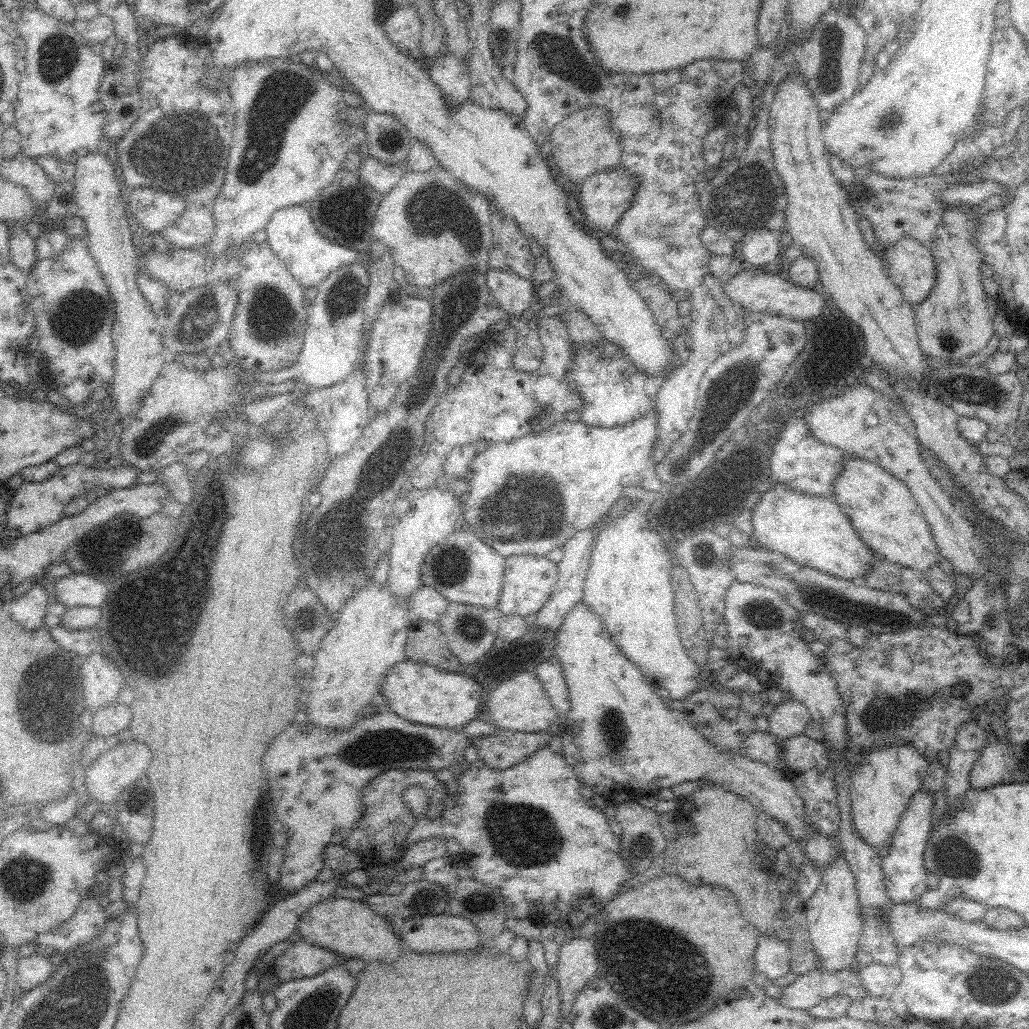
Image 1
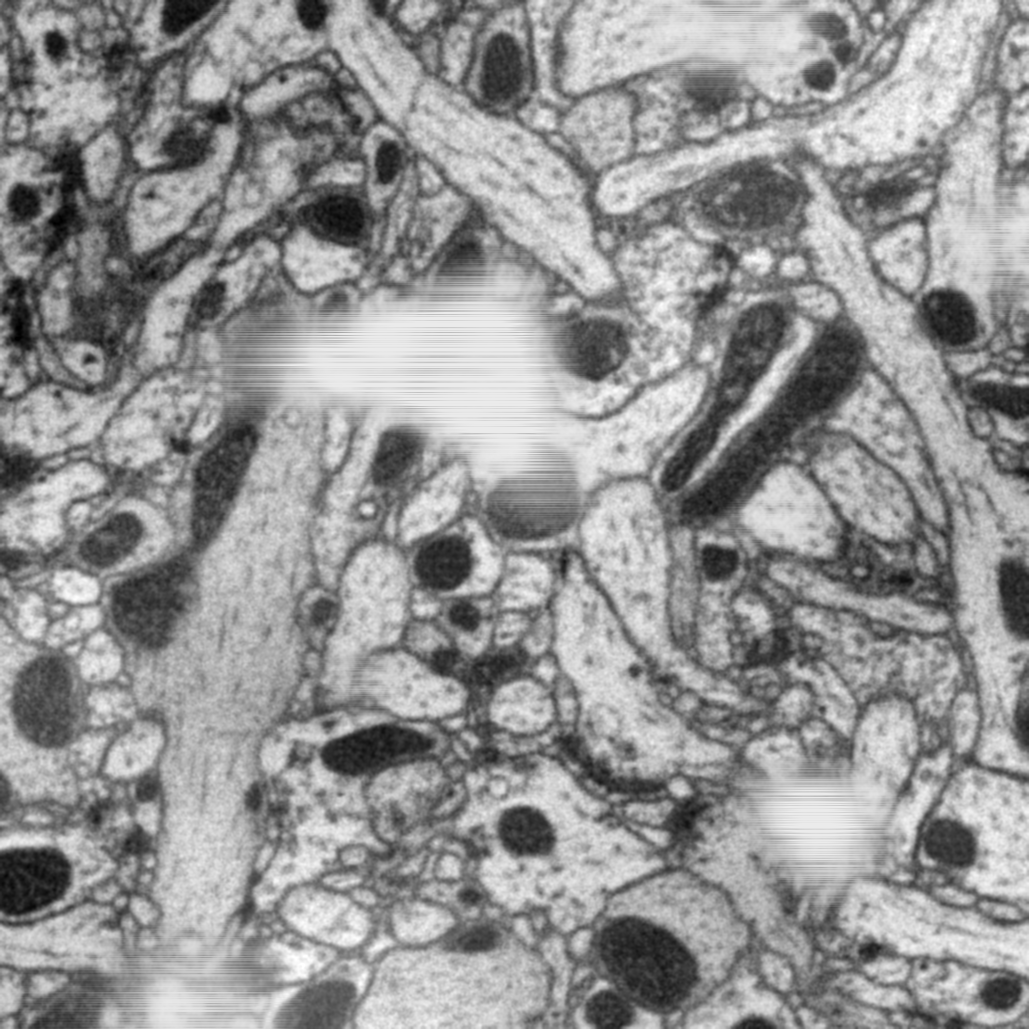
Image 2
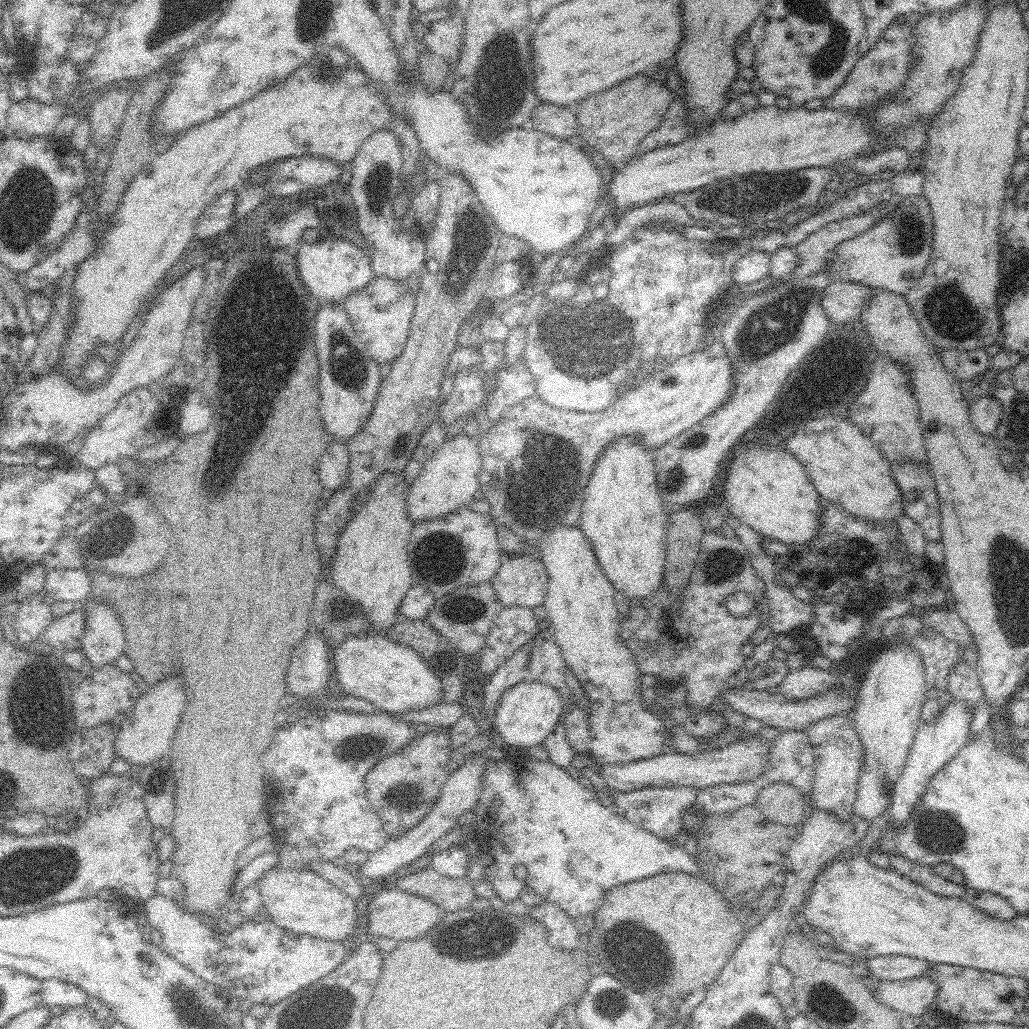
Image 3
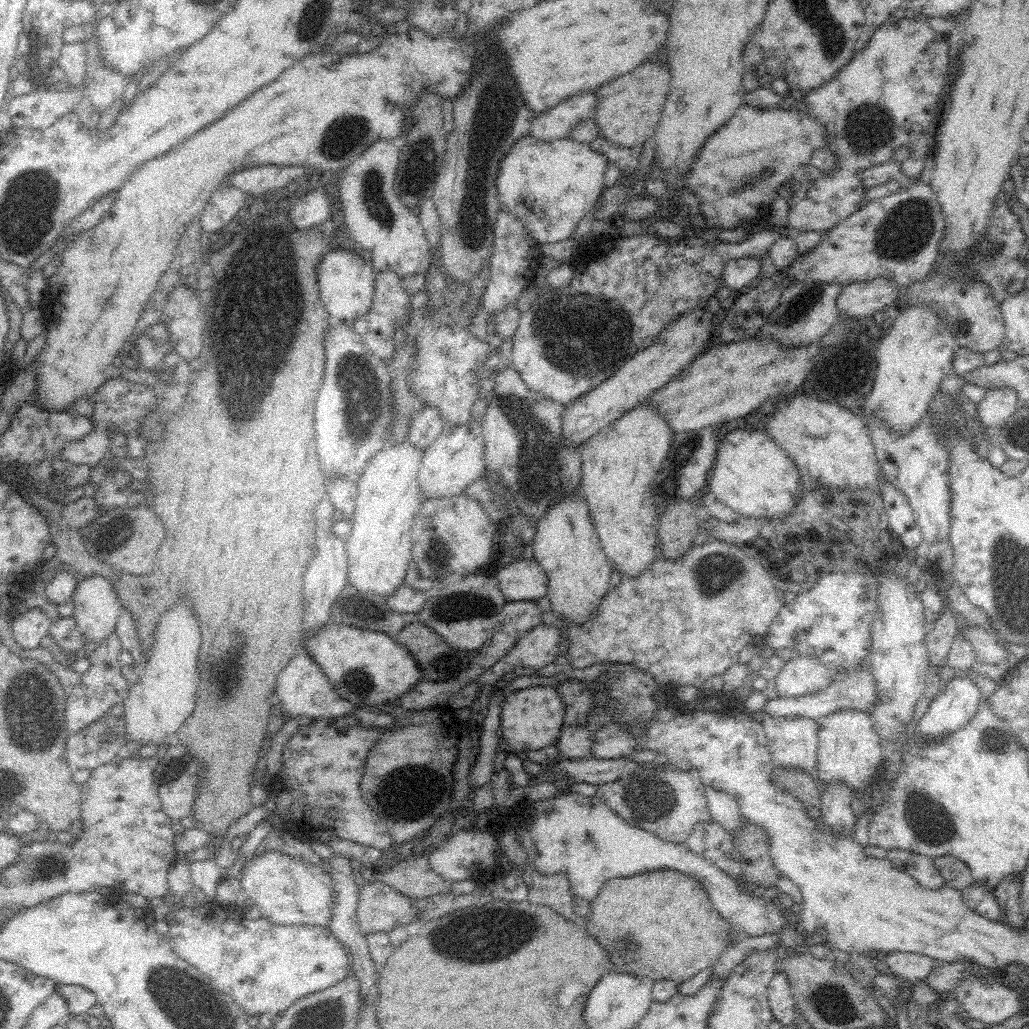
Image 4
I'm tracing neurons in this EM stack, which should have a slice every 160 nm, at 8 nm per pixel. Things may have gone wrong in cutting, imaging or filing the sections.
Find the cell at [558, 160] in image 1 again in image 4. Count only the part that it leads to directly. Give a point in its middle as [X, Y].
[628, 111]

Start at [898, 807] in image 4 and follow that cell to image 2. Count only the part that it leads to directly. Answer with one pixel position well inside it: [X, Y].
[1006, 840]

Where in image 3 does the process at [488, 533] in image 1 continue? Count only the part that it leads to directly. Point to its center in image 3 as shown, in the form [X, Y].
[535, 463]

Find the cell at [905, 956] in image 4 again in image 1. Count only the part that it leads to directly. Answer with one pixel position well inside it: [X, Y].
[880, 983]

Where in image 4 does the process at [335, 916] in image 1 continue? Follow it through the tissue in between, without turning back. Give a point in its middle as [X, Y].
[289, 891]

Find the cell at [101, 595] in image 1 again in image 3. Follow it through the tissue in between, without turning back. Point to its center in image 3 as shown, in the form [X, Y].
[71, 584]

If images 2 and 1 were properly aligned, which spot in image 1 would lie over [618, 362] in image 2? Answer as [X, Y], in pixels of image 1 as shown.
[618, 362]

